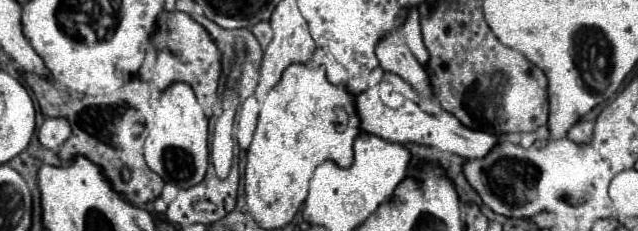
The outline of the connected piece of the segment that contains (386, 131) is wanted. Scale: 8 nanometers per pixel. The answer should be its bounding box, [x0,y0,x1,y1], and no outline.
[356,73,494,159]

